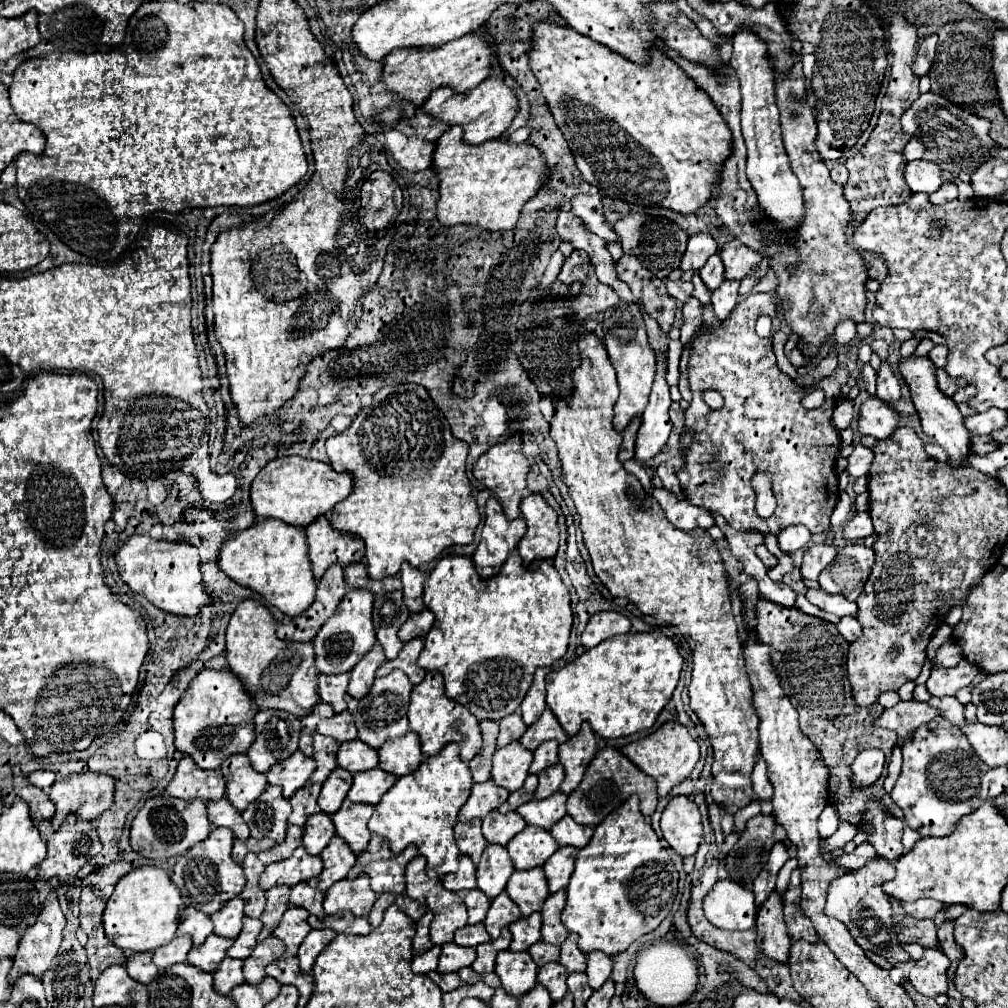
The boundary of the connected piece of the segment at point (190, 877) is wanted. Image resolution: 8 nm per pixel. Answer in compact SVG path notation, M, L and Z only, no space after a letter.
M217 827L209 833L209 837L195 847L187 851L187 855L181 855L171 871L171 881L181 889L185 897L185 905L191 905L205 915L213 915L221 905L233 897L237 897L245 885L245 875L241 865L237 865L231 859L231 847L233 847L235 835L231 829Z

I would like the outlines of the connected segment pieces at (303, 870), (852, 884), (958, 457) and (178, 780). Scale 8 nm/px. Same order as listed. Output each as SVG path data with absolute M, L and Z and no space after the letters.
M297 847L289 859L267 865L259 885L263 889L271 889L275 885L297 885L301 881L309 881L323 871L323 863L319 855L307 855L305 847Z
M873 857L869 859L863 867L859 869L849 869L845 875L837 877L835 881L831 881L829 891L827 891L827 905L825 905L825 913L829 917L835 917L839 921L843 921L853 939L857 941L859 947L869 949L873 953L883 955L887 961L897 963L897 961L907 961L909 955L903 953L897 945L899 941L889 941L889 929L891 929L891 905L887 901L887 895L883 893L881 885L883 881L889 881L895 877L895 865L891 865L887 859L883 857Z
M917 355L903 357L899 371L911 389L911 399L913 399L913 405L919 413L921 427L923 427L925 435L929 435L937 445L941 445L947 451L947 455L949 455L947 463L951 467L965 467L967 459L971 457L971 435L967 433L967 429L963 425L963 415L957 409L955 401L939 391L937 381L935 381L933 361L929 357L917 357Z
M183 757L177 765L173 781L165 787L165 793L185 801L217 801L225 797L225 781L217 769L199 769L191 757Z

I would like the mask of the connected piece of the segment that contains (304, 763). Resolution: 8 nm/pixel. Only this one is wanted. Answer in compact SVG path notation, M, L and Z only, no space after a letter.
M295 751L285 761L275 763L267 771L267 779L271 785L279 785L283 789L285 799L291 799L291 795L307 783L313 771L315 771L315 759L303 755L301 751Z

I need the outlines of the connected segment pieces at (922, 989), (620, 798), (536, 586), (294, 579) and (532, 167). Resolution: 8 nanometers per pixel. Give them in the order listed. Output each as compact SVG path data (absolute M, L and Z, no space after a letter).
M925 949L923 957L915 961L909 981L925 997L947 993L947 967L949 959L941 949Z
M603 749L589 763L581 785L569 795L567 813L581 825L599 825L599 821L603 821L607 817L607 813L617 809L619 803L623 803L633 793L637 793L641 799L641 811L645 815L653 815L653 811L657 807L655 779L641 773L641 769L637 765L633 765L631 761L627 761L627 757L623 757L617 749Z
M513 553L497 575L483 579L475 571L471 557L447 555L439 559L427 577L423 601L425 607L435 613L435 623L425 635L425 647L419 653L417 663L425 671L439 671L445 679L447 697L465 705L479 721L499 721L505 715L515 713L531 687L533 671L537 667L553 665L553 661L561 659L567 651L573 625L571 601L569 591L551 561L539 559L531 565L523 565L519 553Z
M275 519L257 521L249 529L223 543L217 563L235 583L253 589L285 615L295 617L303 613L315 599L317 581L311 573L307 557L305 531L295 529L295 525Z
M455 125L435 141L433 171L439 179L437 221L443 227L459 223L477 225L487 231L513 229L521 207L537 193L547 175L539 149L527 141L515 145L499 139L471 147L461 141L461 135L463 129Z

